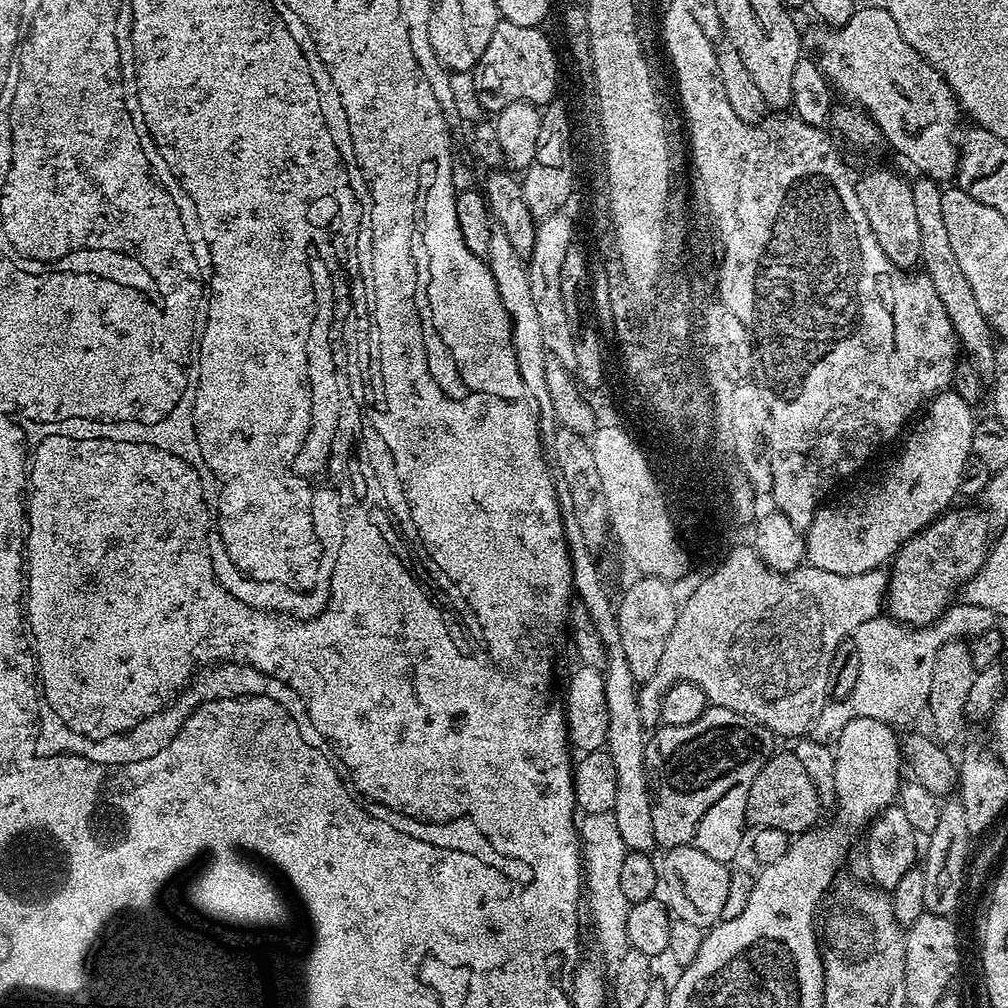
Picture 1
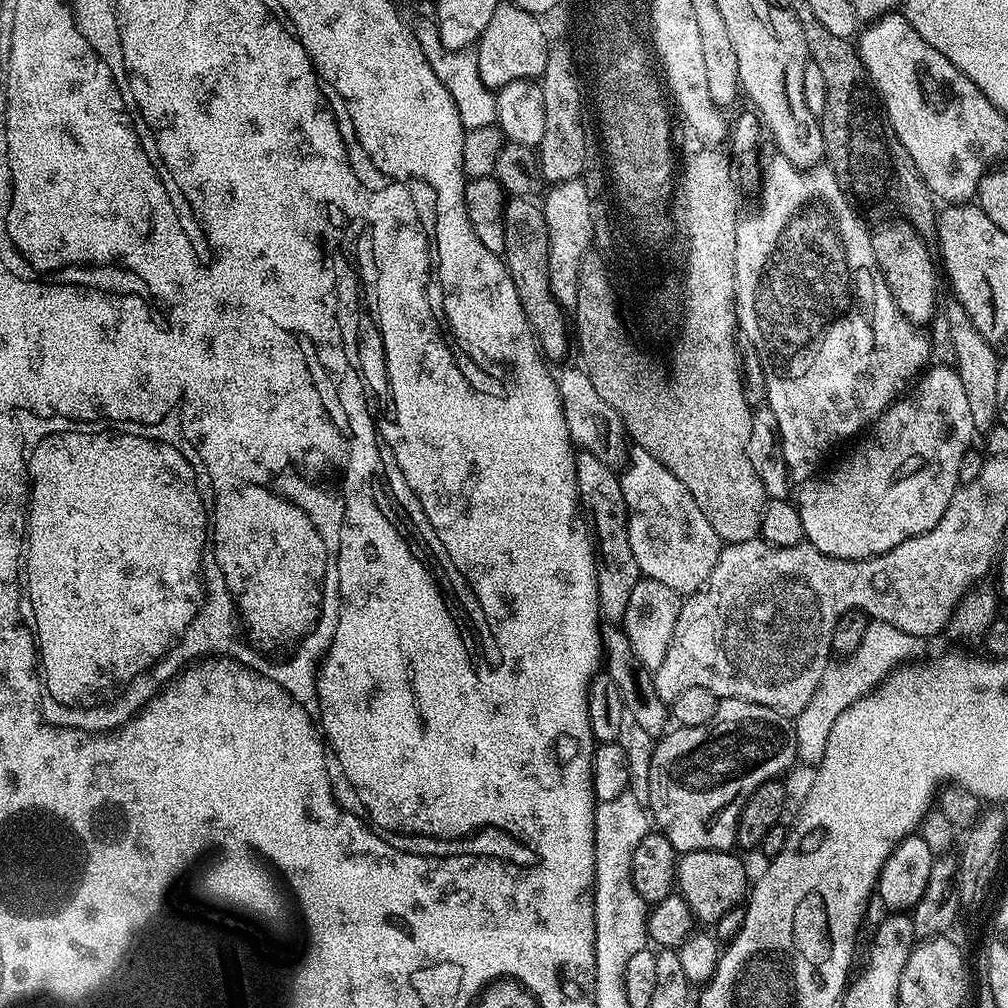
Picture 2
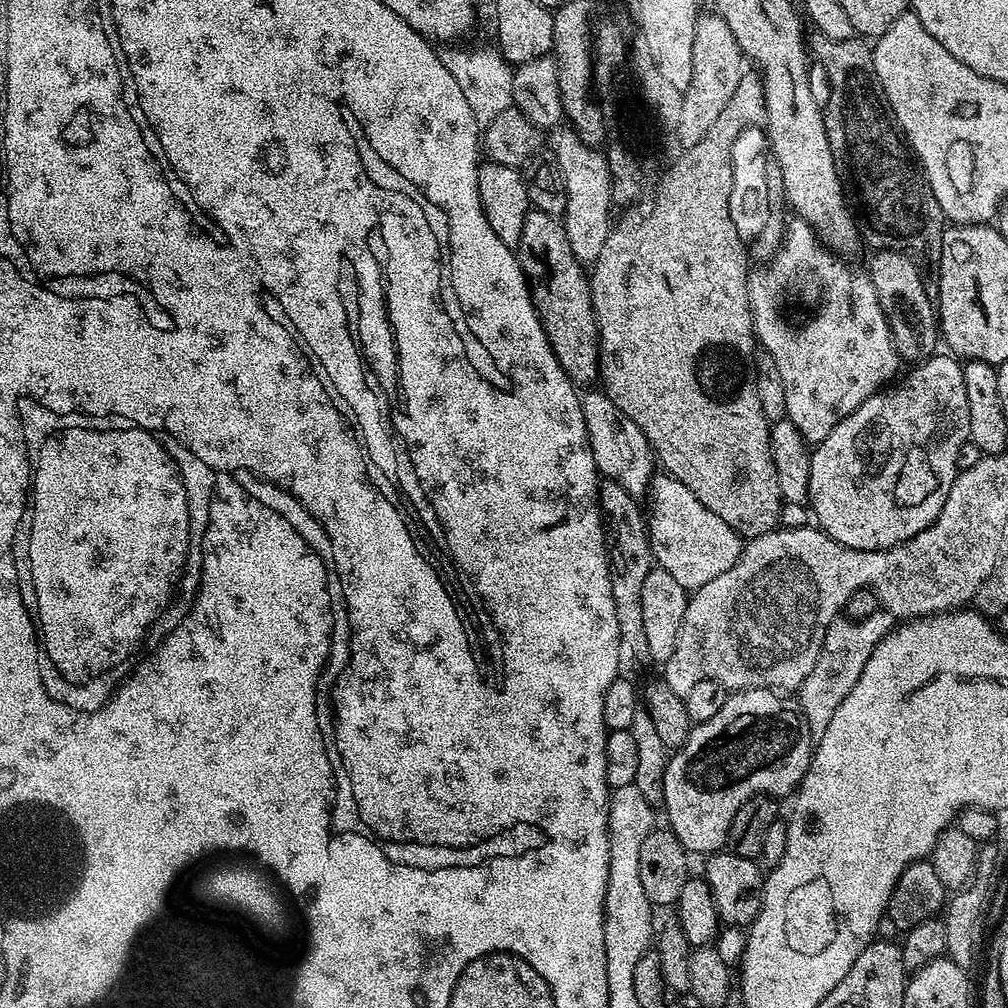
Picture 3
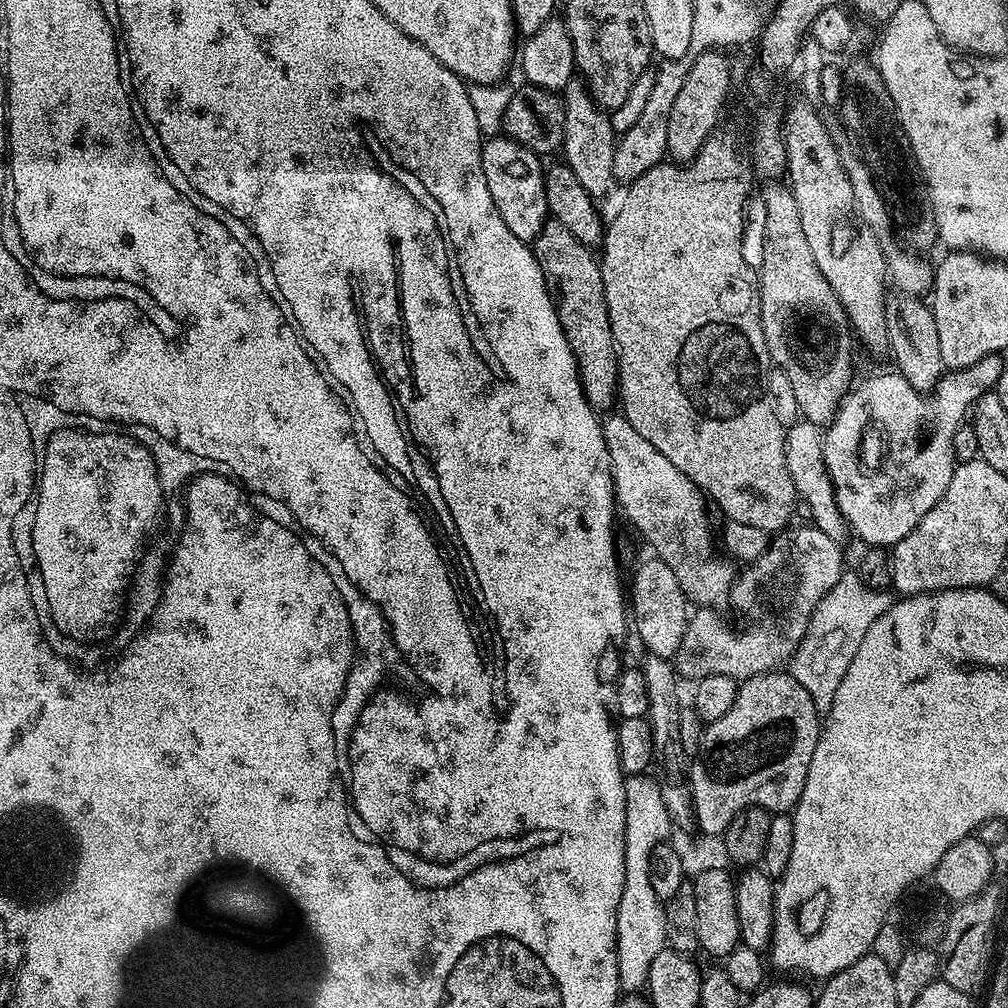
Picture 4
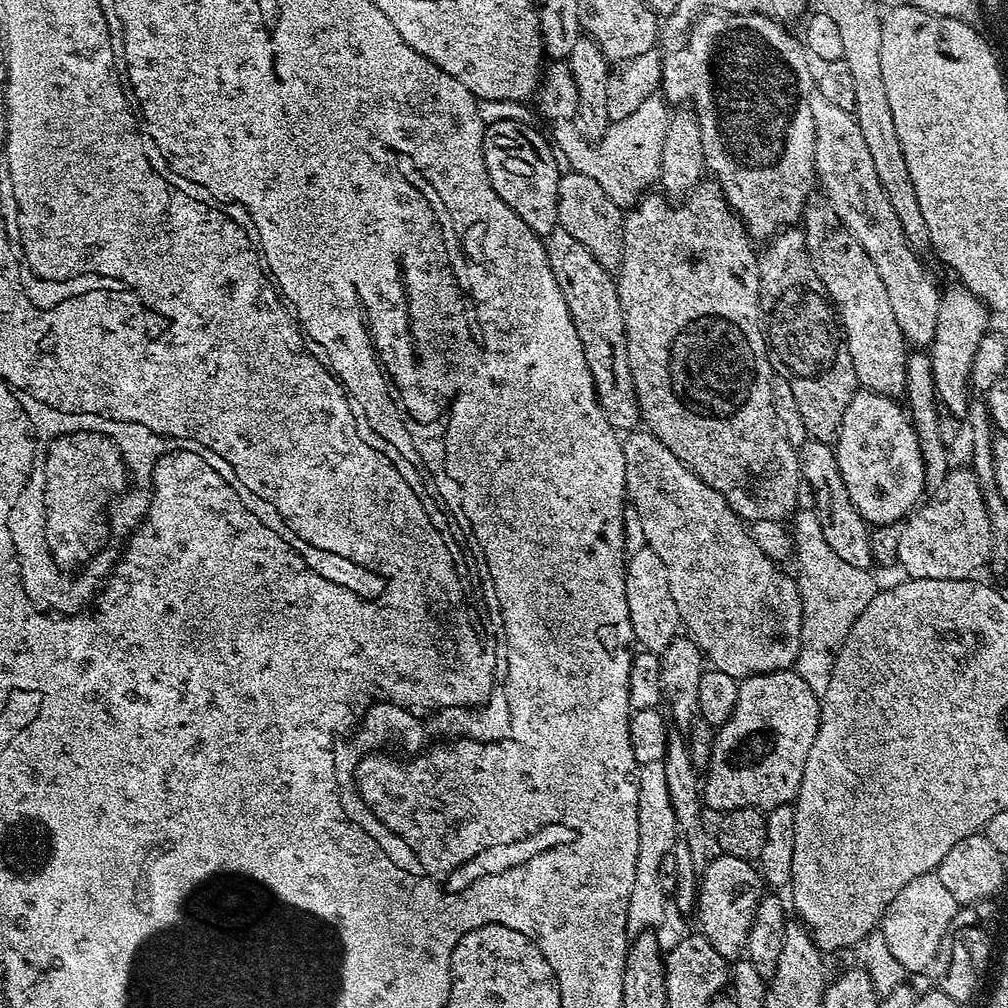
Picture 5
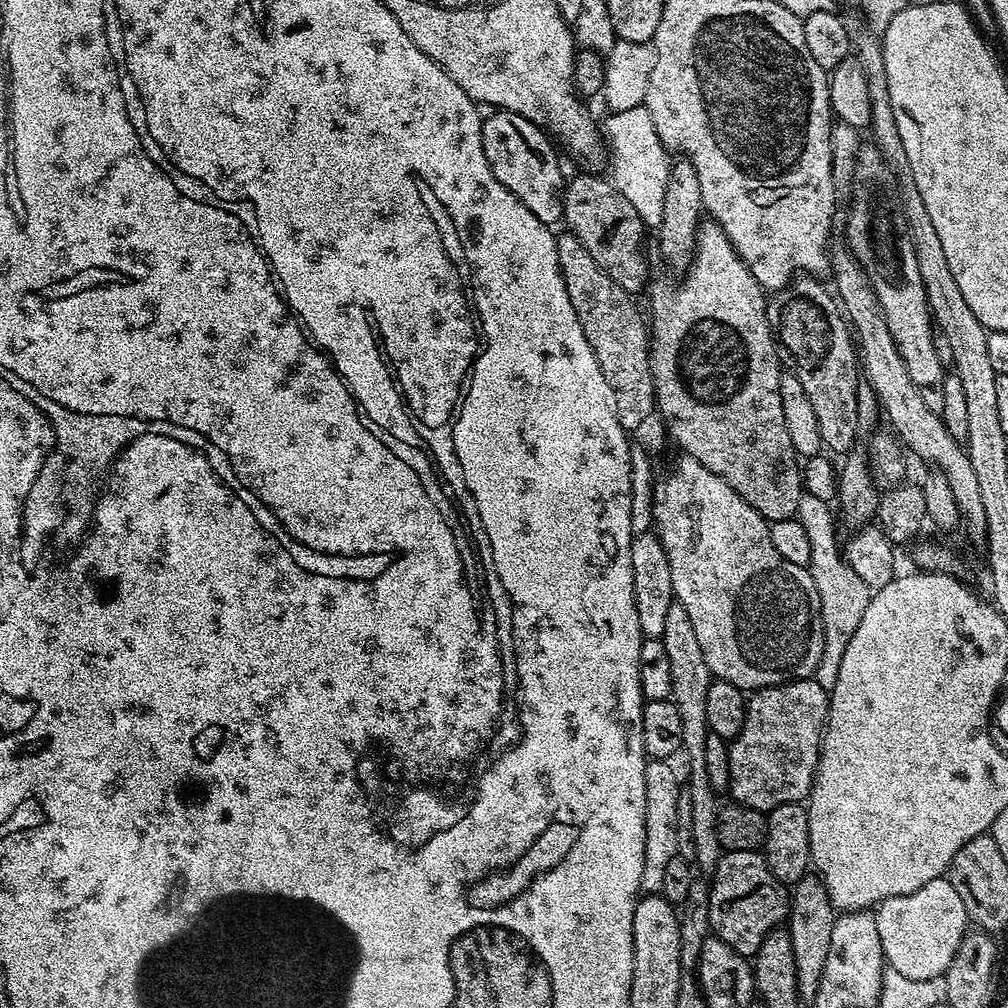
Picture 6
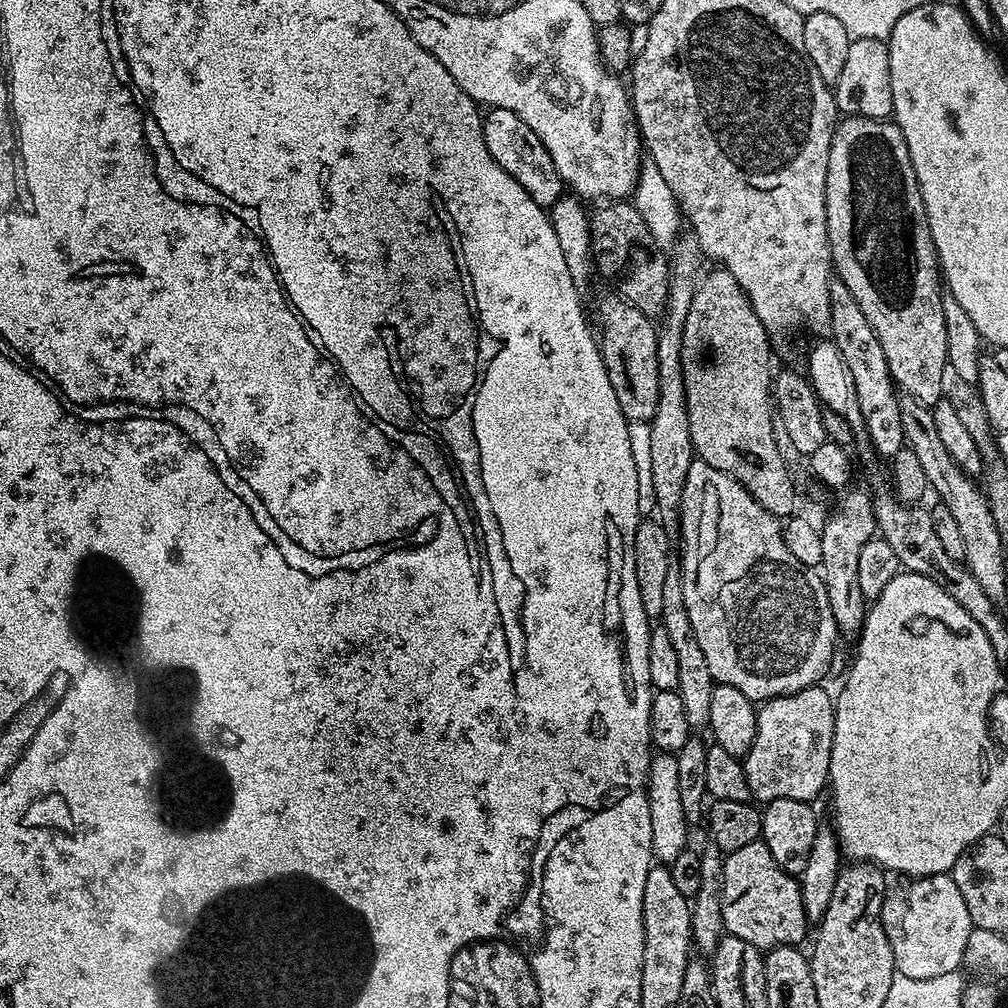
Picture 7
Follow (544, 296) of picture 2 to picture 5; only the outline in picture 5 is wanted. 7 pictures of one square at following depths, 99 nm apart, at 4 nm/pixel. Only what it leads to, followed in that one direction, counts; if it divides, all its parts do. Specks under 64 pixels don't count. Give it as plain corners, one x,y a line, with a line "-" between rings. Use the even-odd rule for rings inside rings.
559,226
549,236
543,237
543,241
548,265
550,270
554,270
562,298
566,298
566,310
574,322
574,330
578,330
578,342
582,342
582,354
586,354
596,397
600,399
606,422
610,422
617,433
627,434
641,423
641,419
628,361
624,307
618,298
615,279
596,261
594,254
578,242
578,238
566,234
566,230

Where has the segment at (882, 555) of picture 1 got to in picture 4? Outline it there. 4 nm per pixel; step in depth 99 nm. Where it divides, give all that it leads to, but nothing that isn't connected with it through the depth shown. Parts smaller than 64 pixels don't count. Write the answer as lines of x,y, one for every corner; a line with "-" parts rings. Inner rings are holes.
999,353
987,355
974,366
947,371
926,393
910,386
897,372
872,376
849,389
835,418
825,429
823,460
840,513
851,533
866,542
865,545
895,546
937,504
950,484
956,465
953,458
954,434
963,425
974,401
991,391
1006,371
1001,358

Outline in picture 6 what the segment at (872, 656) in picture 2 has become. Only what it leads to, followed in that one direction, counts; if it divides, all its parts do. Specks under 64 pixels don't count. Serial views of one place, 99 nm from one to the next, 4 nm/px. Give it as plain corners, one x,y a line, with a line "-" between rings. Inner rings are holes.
801,491
798,498
798,510
795,518
806,530
807,541
810,542
810,560
808,573
814,578
814,590
818,590
820,617
822,618
822,634
824,649
814,673
814,679
824,688
831,690
834,682
838,682
838,666
842,666
842,654
846,654
846,646
850,646
850,638
854,638
854,630
858,630
858,622
862,622
862,614
866,614
866,606
872,601
874,592
850,570
839,545
836,546
836,522
832,518
833,505
822,498
814,498
814,494

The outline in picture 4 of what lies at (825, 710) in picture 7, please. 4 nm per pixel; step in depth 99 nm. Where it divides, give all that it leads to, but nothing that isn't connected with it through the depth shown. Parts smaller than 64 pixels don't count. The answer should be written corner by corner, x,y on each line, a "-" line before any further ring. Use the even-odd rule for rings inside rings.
787,671
764,672
743,681
734,698
734,706
705,727
700,749
686,768
686,783
692,791
696,811
696,828
703,835
723,837
732,819
744,808
764,808
769,814
791,813
802,794
802,786
806,786
810,758
814,758
821,727
822,716
816,711
814,702
810,702
810,694
806,694

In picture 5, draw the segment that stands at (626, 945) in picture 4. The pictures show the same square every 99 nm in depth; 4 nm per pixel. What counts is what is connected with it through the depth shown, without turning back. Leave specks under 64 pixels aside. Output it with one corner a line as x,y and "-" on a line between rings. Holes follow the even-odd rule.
663,761
648,762
637,771
638,794
638,862
634,870
634,890
630,890
628,903
628,931
639,934
655,929
655,924
664,920
664,911
669,910
669,897
662,890
662,858
671,856
678,839
677,820
670,803
666,770

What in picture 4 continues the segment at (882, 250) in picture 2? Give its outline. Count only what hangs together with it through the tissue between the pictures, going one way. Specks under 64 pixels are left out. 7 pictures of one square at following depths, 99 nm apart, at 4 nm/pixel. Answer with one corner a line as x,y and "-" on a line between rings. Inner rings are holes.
889,295
884,301
888,335
887,351
892,352
892,360
896,363
895,371
917,391
926,393
946,372
942,362
942,349
938,343
938,326
934,322
934,314
920,296
893,295

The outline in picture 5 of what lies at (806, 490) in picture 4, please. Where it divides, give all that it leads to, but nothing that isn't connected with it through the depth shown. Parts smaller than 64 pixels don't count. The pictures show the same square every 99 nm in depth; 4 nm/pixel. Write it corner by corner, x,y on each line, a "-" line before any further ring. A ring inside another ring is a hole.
809,439
808,443
799,449
800,470
805,481
812,483
812,490
816,494
815,511
822,522
822,532
826,534
826,542
842,562
850,562
850,566
871,569
872,532
870,525
862,514
855,508
847,484
843,481
843,474
839,470
839,462
832,444
823,444
821,440

